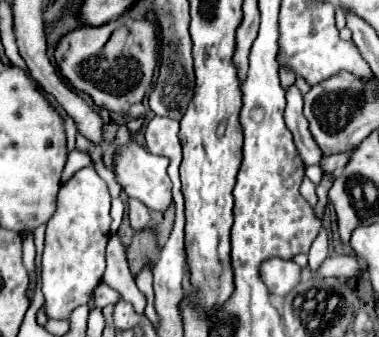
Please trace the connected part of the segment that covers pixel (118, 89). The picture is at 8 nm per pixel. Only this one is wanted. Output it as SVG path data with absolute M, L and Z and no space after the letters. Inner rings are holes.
M122 16L114 22L108 22L104 26L82 26L70 34L66 34L56 48L56 64L60 66L60 74L80 92L86 92L92 96L96 106L106 108L110 112L126 114L132 104L138 104L144 100L144 96L152 88L152 76L154 68L158 64L156 60L158 46L156 46L156 26L150 20L130 20L130 16ZM126 26L130 30L128 36L128 54L126 58L108 60L104 56L104 46L110 38L110 34Z

